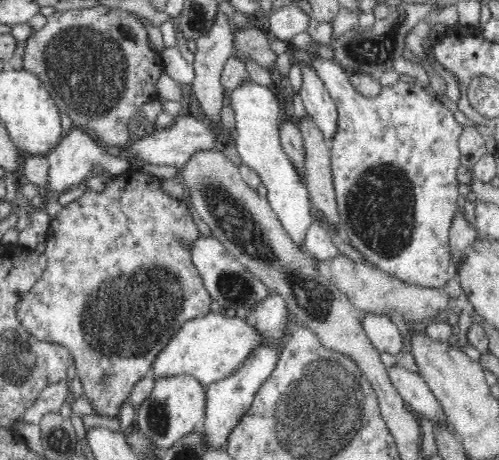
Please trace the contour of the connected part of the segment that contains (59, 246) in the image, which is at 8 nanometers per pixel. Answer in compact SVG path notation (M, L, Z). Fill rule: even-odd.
M141 169L140 173L134 175L134 177L136 177L134 181L128 181L124 185L124 193L120 193L122 195L120 199L108 199L102 193L102 201L96 203L96 197L100 197L100 195L86 192L82 199L77 198L68 203L55 215L55 218L50 219L49 230L46 233L46 251L44 253L47 256L47 265L40 276L40 281L32 287L32 291L28 295L23 295L16 307L20 322L24 324L24 327L33 336L36 336L39 340L59 343L67 349L71 359L74 359L74 363L76 363L76 377L82 383L83 393L86 394L92 407L98 411L100 417L118 417L122 403L129 398L130 391L132 391L137 382L150 371L156 355L163 351L184 322L205 316L210 312L210 303L213 300L196 266L190 262L189 245L198 240L201 234L198 227L194 225L194 221L192 221L192 213L188 209L188 201L185 198L172 199L170 195L166 195L162 185L160 183L150 183L148 181L150 175L146 175Z

